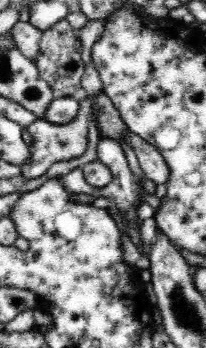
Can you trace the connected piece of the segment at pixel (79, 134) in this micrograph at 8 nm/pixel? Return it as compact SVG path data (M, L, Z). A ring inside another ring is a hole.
M84 99L80 102L78 115L69 124L57 125L45 118L36 119L26 126L27 132L32 137L32 143L27 145L27 158L21 164L17 164L20 166L20 174L25 178L39 178L51 168L53 163L83 156L87 152L88 143L87 116L89 116L89 101Z

